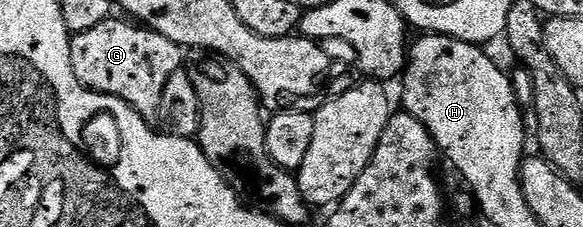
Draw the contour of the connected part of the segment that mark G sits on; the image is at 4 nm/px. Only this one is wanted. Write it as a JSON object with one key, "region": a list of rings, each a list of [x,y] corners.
{"region":[[[112,17],[101,21],[101,25],[93,25],[93,29],[72,34],[73,73],[77,73],[77,81],[83,87],[125,101],[141,118],[151,121],[154,115],[160,114],[165,81],[184,66],[185,51],[169,41],[169,37],[161,37],[161,33],[123,19]]]}

